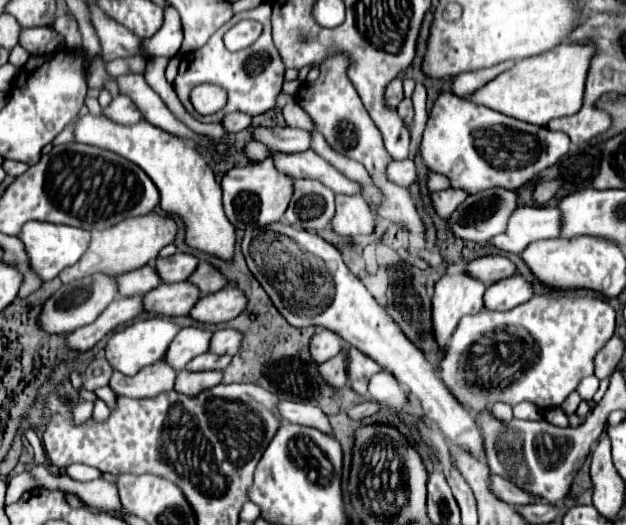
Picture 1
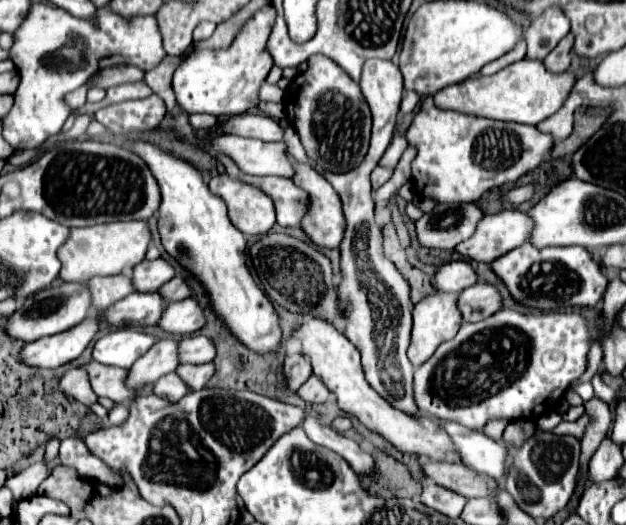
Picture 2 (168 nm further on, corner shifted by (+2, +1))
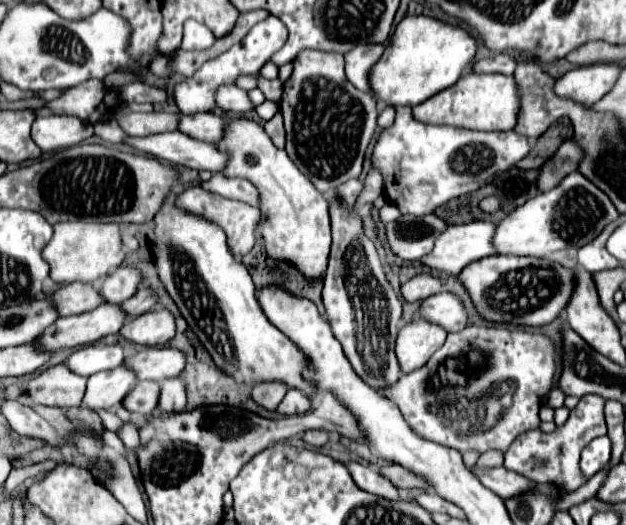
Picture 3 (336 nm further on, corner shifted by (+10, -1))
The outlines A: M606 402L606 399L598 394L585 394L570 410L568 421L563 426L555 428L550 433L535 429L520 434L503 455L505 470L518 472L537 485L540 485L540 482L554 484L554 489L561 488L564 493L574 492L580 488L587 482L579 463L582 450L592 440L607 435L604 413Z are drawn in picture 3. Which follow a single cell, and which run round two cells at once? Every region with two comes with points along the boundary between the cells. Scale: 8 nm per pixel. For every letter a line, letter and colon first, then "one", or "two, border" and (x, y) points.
A: one

